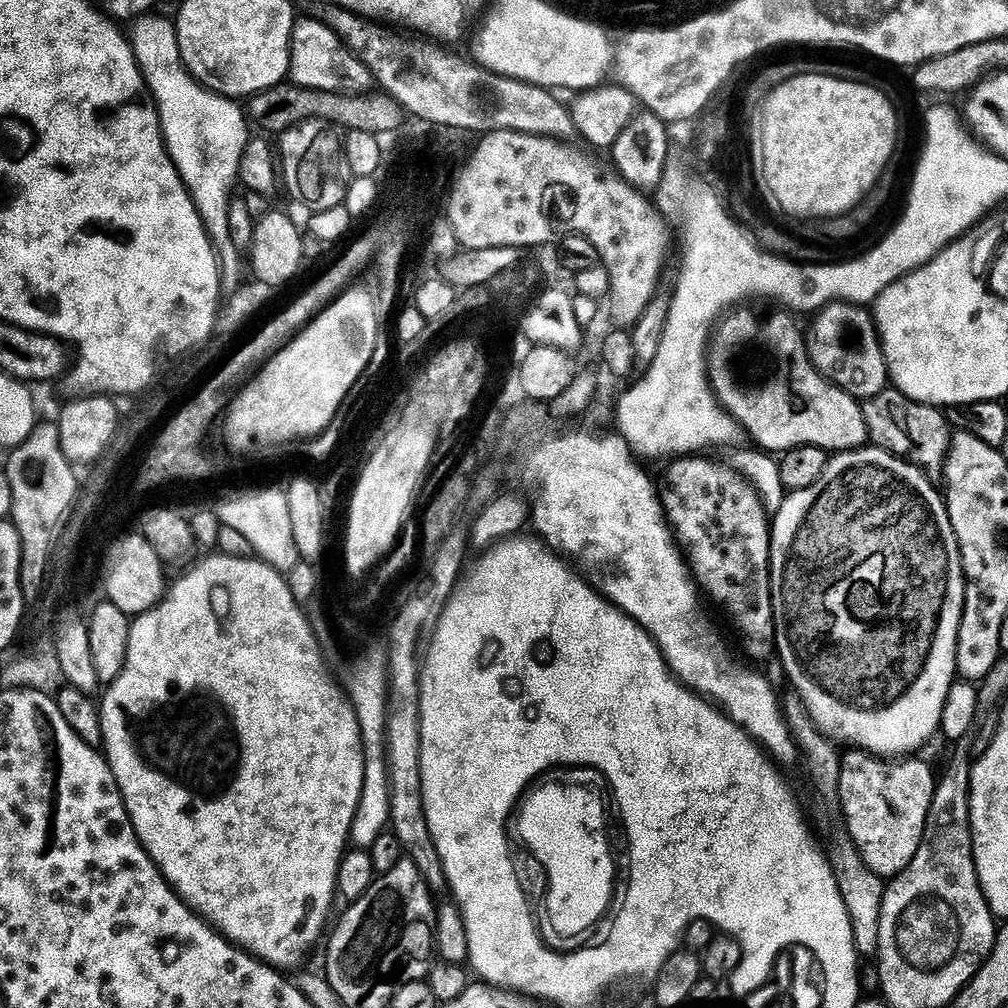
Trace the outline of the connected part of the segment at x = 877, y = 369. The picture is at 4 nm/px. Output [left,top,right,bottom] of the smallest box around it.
[806,302,890,398]

